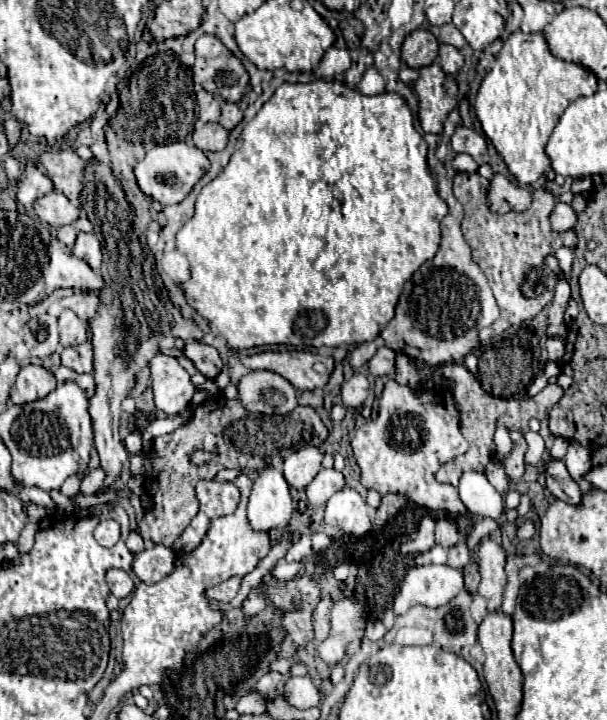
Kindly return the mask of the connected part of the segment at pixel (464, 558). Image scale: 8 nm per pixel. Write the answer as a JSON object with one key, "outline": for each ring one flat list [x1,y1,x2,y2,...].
{"outline":[[457,543,457,545,449,547,447,553,449,553,447,565,455,567,455,569,463,569,471,561,471,555,469,555,469,549,467,549,465,543]]}

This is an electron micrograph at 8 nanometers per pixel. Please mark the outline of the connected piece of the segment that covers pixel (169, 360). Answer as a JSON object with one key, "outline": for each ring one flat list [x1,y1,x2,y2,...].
{"outline":[[155,353,149,363,155,407,167,415,177,415,189,407,195,387,189,373,179,365,175,357]]}

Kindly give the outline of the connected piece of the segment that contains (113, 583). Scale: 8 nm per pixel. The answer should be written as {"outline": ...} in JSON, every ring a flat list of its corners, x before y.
{"outline":[[109,569,107,575,105,575,105,581,111,589,111,593,117,597,117,599,123,599,127,597,131,591,133,591,133,579,127,571,121,571,121,569]]}

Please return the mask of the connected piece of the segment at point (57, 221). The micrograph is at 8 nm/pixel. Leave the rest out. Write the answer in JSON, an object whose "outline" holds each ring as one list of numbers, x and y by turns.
{"outline":[[51,191,45,197,41,197,39,201,35,201,33,211,35,215,39,215,41,221,49,223,51,227,71,225,81,215,79,207,75,207,63,193,57,193,57,191]]}

